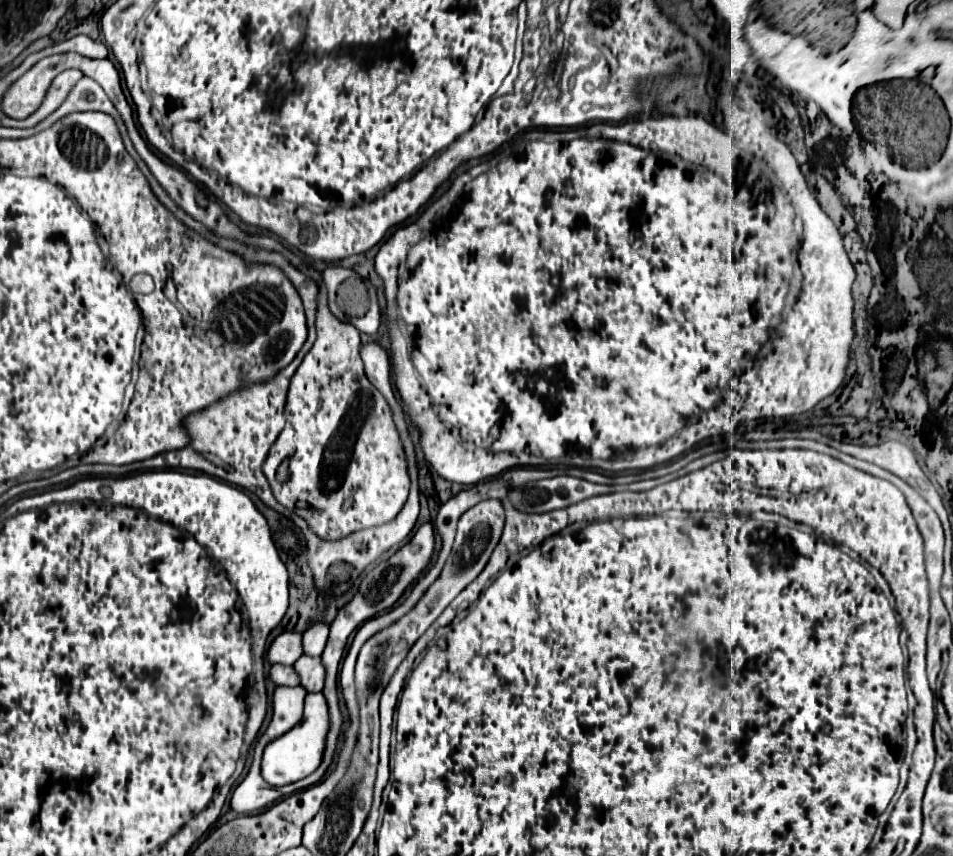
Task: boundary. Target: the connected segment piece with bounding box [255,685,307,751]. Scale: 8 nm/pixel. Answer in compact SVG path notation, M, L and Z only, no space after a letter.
M297 685L297 687L285 687L285 689L277 687L277 689L275 689L275 693L273 693L273 717L271 717L271 723L269 723L269 727L265 729L265 733L258 737L255 751L257 751L259 747L261 747L261 751L263 751L263 747L265 747L271 739L287 733L289 729L293 729L293 727L301 721L305 695L307 695L307 693L305 693L299 685Z

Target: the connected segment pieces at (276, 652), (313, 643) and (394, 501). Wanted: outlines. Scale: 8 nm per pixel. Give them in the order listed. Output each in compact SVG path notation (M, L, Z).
M285 631L271 643L267 651L269 665L281 663L281 665L293 665L301 657L301 635Z
M315 623L313 627L309 627L303 633L303 653L309 657L321 657L325 649L327 633L329 633L329 625L325 623Z
M319 291L317 299L315 327L317 339L291 379L285 403L285 427L267 453L263 475L269 481L273 497L305 519L319 539L339 541L355 531L393 521L407 501L409 475L391 409L363 373L359 331L351 323L341 323L331 315L323 291Z

